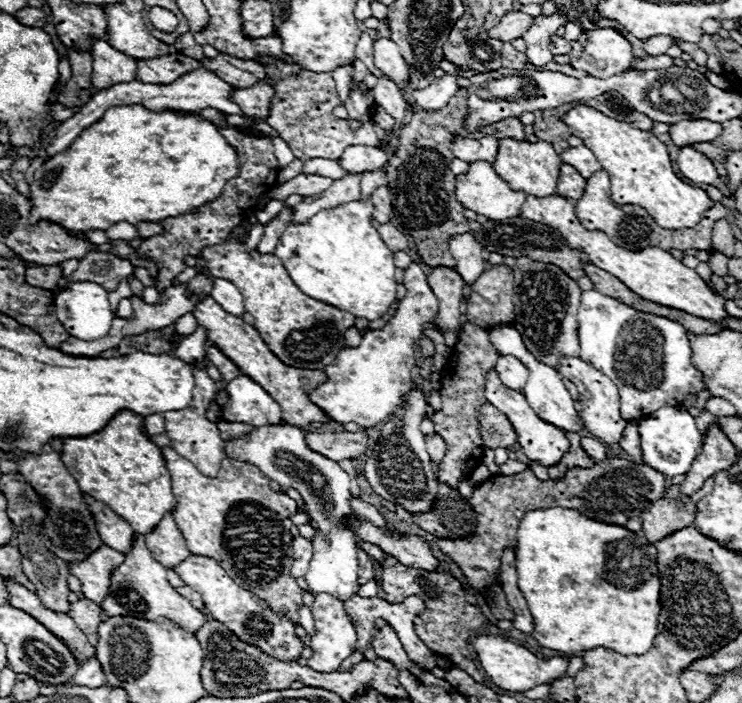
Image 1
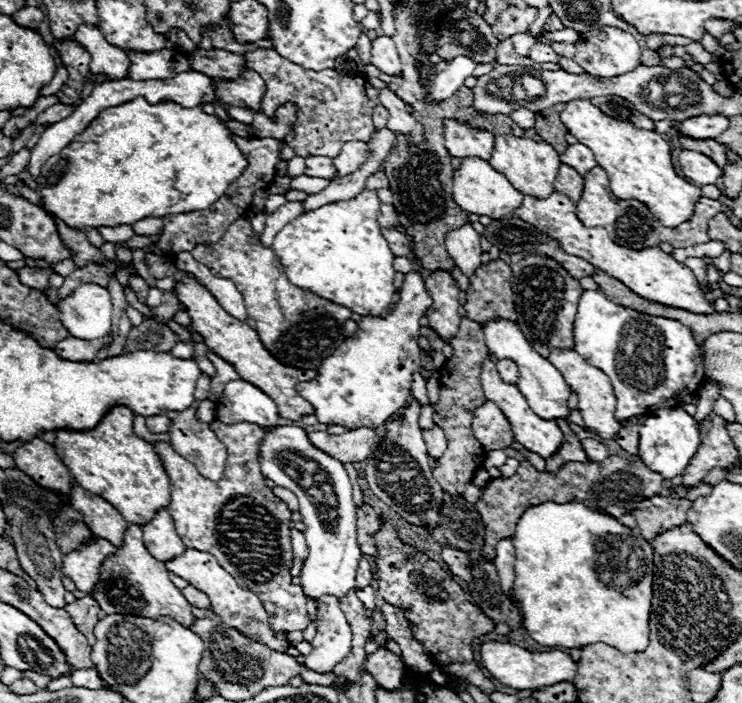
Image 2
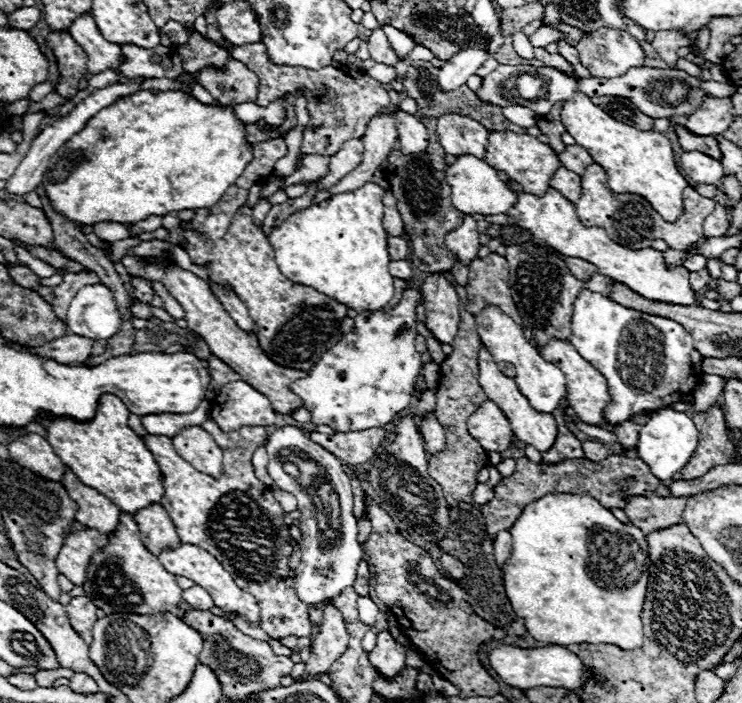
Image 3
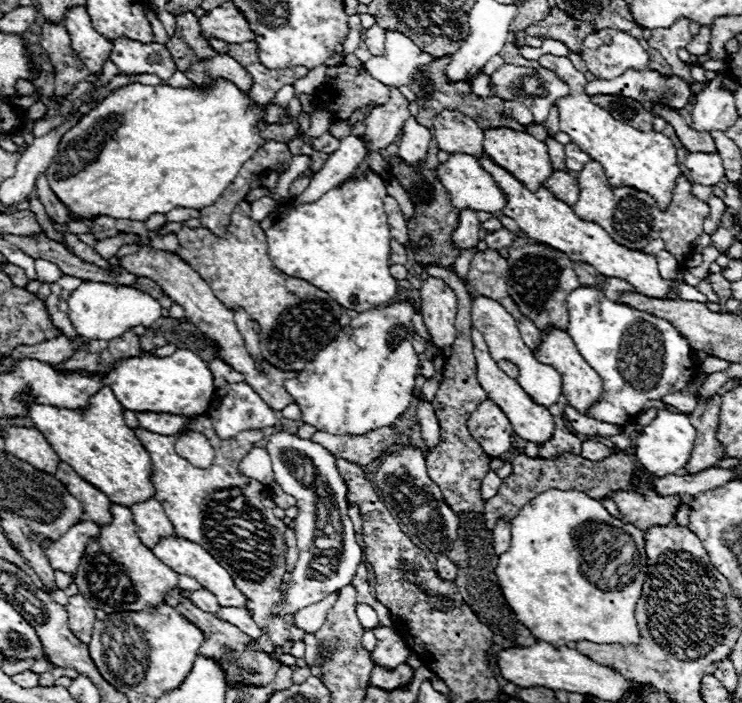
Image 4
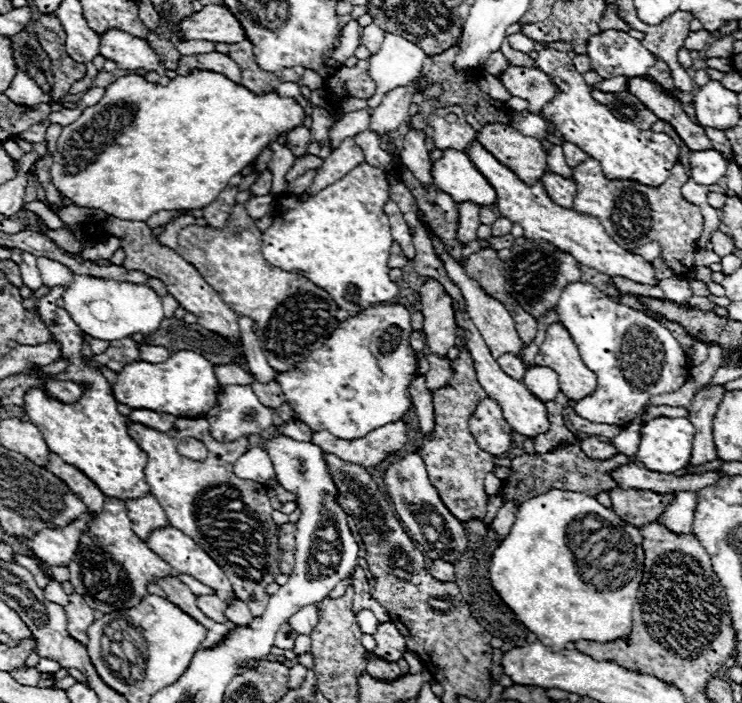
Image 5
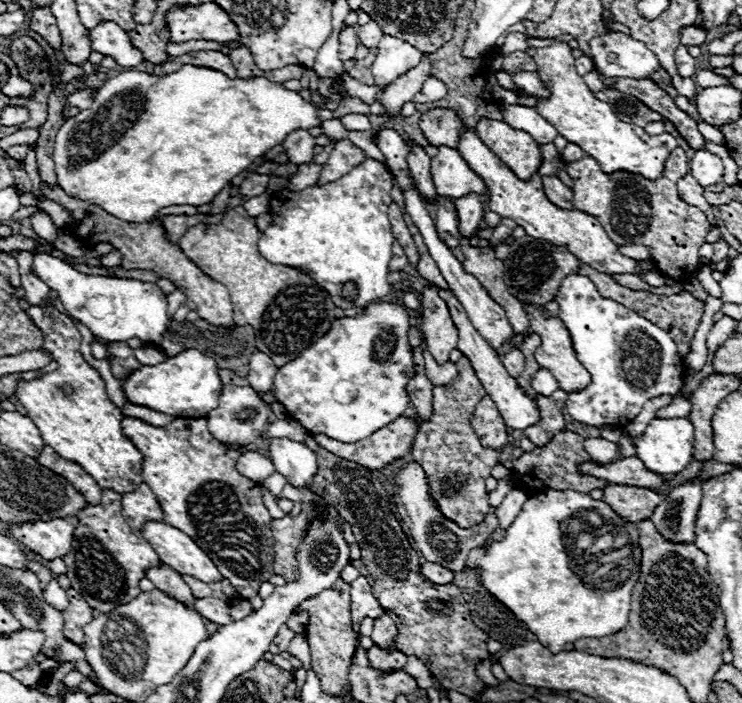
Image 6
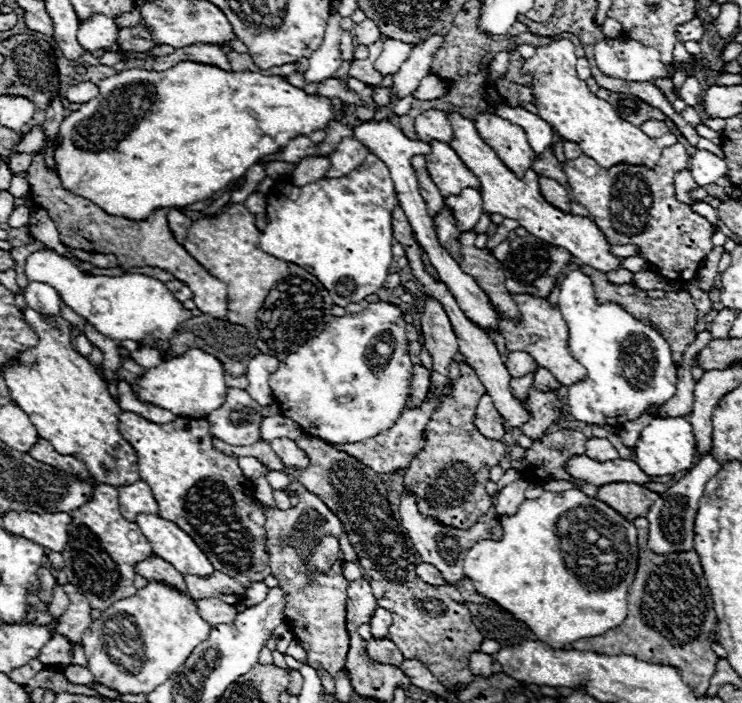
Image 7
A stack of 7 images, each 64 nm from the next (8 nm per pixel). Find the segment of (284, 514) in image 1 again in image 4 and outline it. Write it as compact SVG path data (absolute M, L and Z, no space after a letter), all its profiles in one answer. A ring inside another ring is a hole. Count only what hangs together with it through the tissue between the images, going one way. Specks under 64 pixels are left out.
M206 416L190 420L186 424L186 432L188 430L196 430L210 440L216 454L210 468L196 468L176 454L174 444L180 434L162 436L146 428L134 428L136 438L152 456L154 498L164 506L176 534L184 534L184 538L200 542L200 546L204 546L204 550L208 550L208 554L212 554L220 562L220 566L228 570L236 588L246 596L254 622L258 626L268 626L268 634L274 644L284 646L286 640L302 640L304 632L294 626L292 616L272 618L270 610L272 602L280 600L278 586L282 586L280 578L286 572L284 522L276 520L274 516L276 504L270 498L268 486L252 478L240 476L236 470L238 462L254 448L258 440L264 438L264 434L258 430L246 430L232 440L220 440L216 438L212 422Z

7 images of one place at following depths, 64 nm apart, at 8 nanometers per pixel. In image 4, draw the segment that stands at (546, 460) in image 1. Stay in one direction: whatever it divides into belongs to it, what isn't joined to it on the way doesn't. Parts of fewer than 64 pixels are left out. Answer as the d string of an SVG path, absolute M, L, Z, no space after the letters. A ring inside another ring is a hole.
M472 328L470 334L472 334L472 344L474 344L474 354L476 354L476 370L478 370L478 382L480 382L480 386L484 386L488 398L490 398L492 402L496 402L496 404L502 408L502 412L506 414L506 418L510 420L514 432L516 432L520 438L530 440L530 442L542 446L542 444L552 436L552 432L554 432L552 414L548 412L548 408L536 404L536 402L522 390L522 386L520 386L514 378L506 376L506 374L498 368L498 364L490 358L490 352L488 352L488 346L486 346L482 334L480 334L476 328Z

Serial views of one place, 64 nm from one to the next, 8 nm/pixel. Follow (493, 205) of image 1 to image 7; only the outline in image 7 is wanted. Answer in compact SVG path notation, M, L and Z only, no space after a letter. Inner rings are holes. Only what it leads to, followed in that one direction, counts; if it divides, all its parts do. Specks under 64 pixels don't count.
M432 140L428 144L432 150L430 154L426 154L426 170L440 188L440 194L444 194L444 198L456 196L468 186L480 188L478 178L464 166L460 156L446 142Z

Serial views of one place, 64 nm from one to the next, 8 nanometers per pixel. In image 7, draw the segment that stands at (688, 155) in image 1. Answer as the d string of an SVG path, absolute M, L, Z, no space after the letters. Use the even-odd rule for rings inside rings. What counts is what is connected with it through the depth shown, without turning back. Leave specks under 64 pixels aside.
M698 150L694 156L692 156L692 162L690 162L690 172L696 180L698 186L706 186L706 184L714 184L718 178L724 176L724 160L708 150Z

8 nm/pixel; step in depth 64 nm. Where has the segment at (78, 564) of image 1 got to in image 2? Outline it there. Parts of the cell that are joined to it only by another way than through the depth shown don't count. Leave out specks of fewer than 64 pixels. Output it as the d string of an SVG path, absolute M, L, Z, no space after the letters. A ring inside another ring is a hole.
M94 536L94 542L82 544L78 550L62 556L62 574L68 576L78 590L92 592L98 584L98 566L114 550L114 546Z

